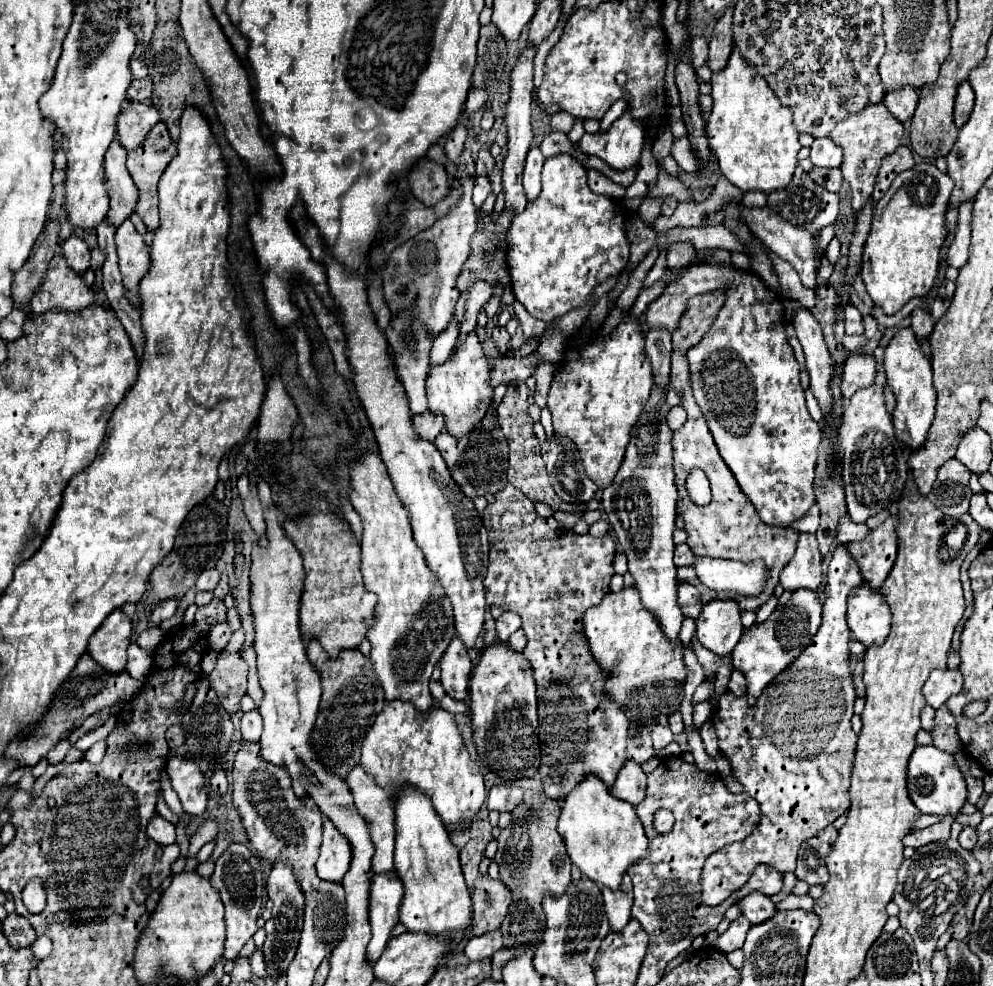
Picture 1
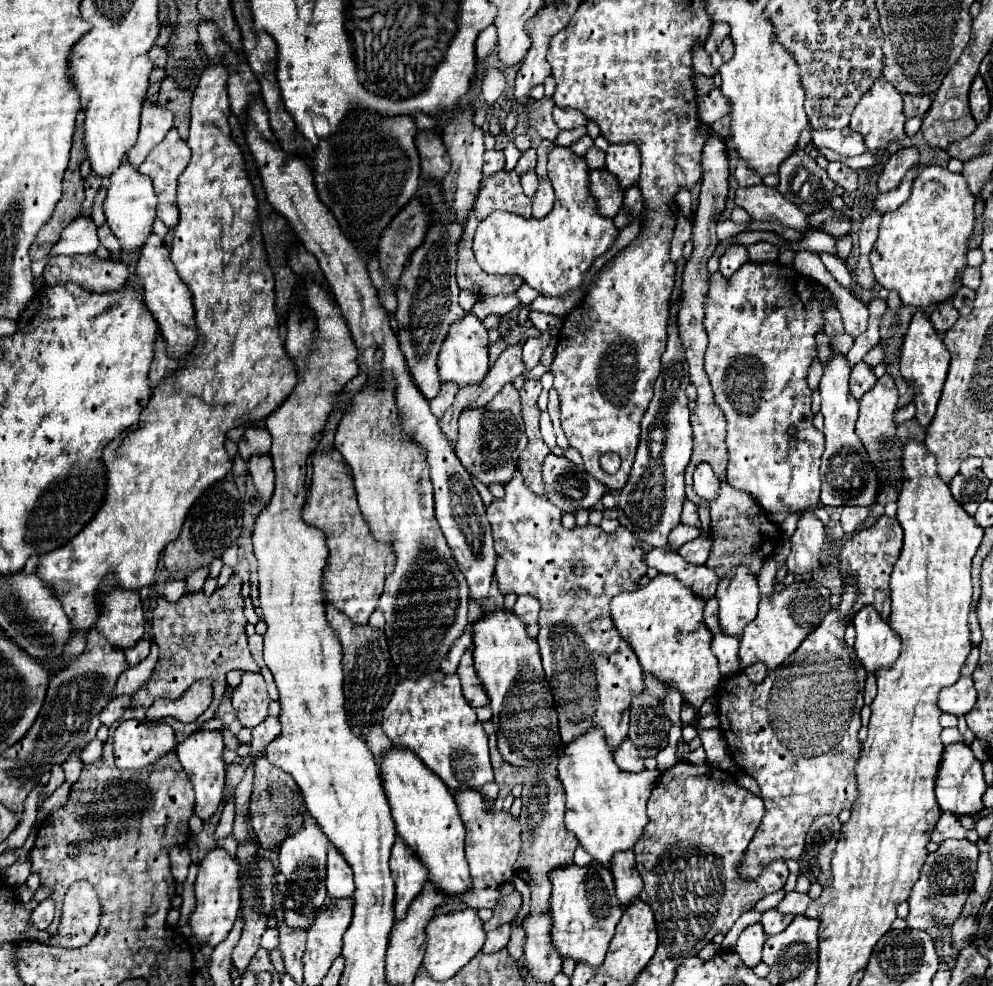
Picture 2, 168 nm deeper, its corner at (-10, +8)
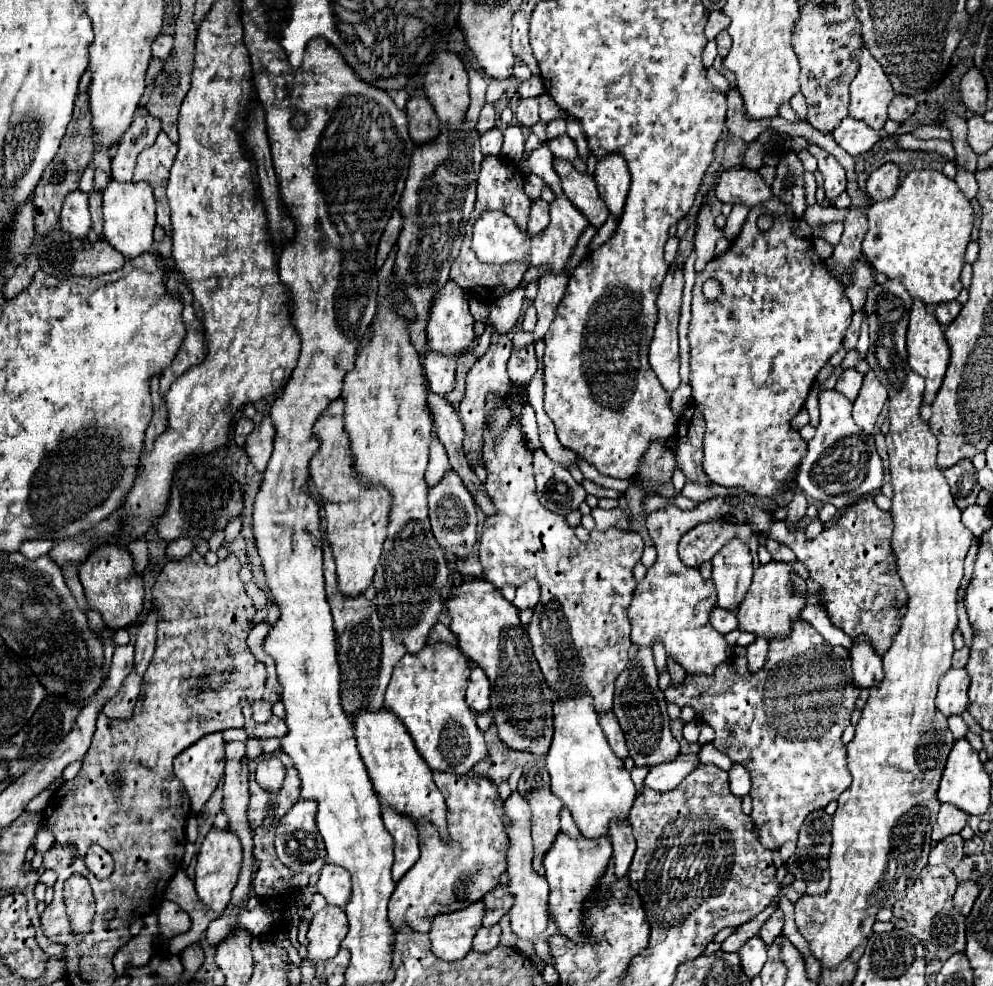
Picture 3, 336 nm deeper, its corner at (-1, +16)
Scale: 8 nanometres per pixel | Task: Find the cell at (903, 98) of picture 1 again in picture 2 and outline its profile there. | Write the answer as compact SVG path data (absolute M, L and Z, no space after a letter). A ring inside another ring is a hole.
M904 96L904 116L914 118L914 116L924 116L930 108L930 98L928 96Z

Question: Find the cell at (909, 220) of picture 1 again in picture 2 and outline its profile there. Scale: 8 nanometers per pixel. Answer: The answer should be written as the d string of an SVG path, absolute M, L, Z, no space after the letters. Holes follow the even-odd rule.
M930 166L924 168L914 184L910 198L894 212L886 212L880 222L878 240L870 252L872 272L876 282L888 290L896 290L904 304L916 308L928 308L930 304L940 304L952 300L960 288L960 276L966 264L968 238L974 230L974 196L962 174L952 174L948 168Z

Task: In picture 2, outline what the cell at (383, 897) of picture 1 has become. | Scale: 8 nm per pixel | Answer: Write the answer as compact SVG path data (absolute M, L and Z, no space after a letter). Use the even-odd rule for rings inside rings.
M396 836L396 844L392 848L390 860L392 878L396 882L396 920L402 920L410 902L420 894L428 880L428 872L424 872L424 864L412 856L412 850L404 846L400 836Z

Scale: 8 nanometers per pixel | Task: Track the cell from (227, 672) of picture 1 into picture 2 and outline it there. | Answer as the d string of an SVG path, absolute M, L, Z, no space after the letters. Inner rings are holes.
M244 672L242 684L232 694L232 706L238 720L246 728L254 728L268 718L270 696L266 692L264 678L254 672Z

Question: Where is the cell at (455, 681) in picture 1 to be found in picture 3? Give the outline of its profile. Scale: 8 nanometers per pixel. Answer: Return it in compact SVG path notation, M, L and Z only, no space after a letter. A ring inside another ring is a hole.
M469 660L469 680L467 680L467 704L473 712L485 712L489 708L491 686L485 672Z

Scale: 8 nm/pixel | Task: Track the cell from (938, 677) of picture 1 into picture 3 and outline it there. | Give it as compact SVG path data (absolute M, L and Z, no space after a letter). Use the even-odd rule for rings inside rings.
M951 668L939 682L939 694L937 694L939 712L943 712L945 716L963 714L969 704L967 688L969 688L967 672Z

